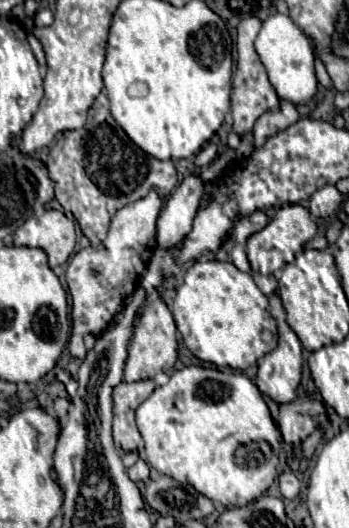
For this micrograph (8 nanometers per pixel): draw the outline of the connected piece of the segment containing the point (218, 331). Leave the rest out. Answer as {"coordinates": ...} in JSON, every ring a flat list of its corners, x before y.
{"coordinates":[[196,261,184,277,184,283,176,289,176,297,172,301,172,315,178,331,182,333,184,345,206,363,214,363,216,367,232,367,232,369,248,369,256,365,268,351,276,349,278,329,276,321,270,315,268,297,256,287,248,273,238,271,232,263,222,261]]}

